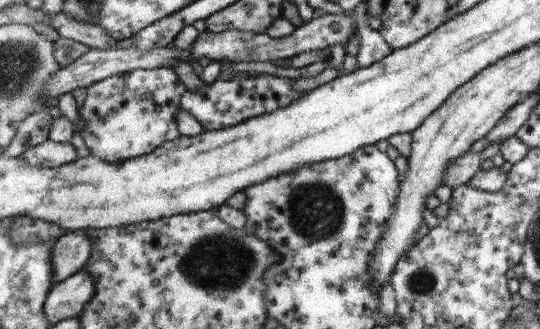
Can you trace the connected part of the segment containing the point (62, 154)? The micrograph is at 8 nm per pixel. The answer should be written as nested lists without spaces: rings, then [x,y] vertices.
[[[50,138],[46,141],[28,147],[28,149],[17,157],[32,167],[57,168],[72,163],[78,157],[74,146],[68,143],[53,142]]]

